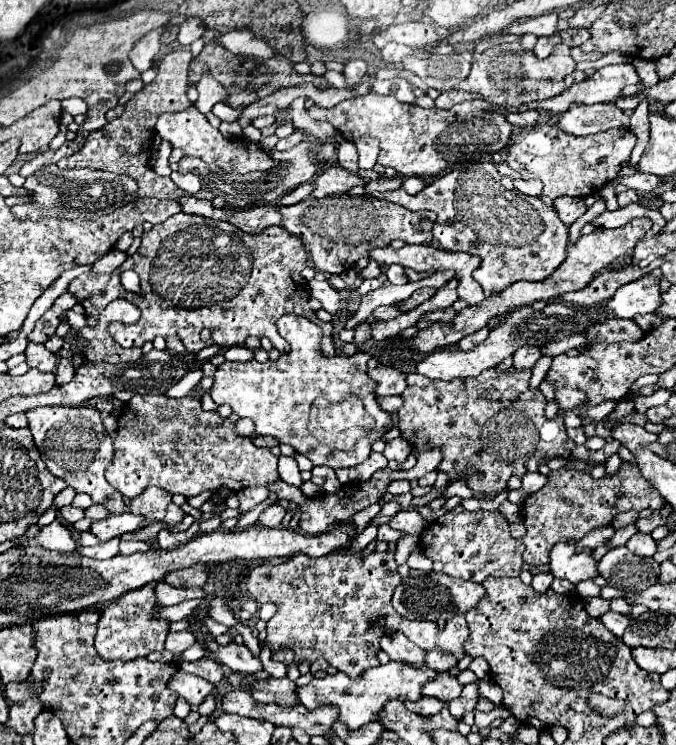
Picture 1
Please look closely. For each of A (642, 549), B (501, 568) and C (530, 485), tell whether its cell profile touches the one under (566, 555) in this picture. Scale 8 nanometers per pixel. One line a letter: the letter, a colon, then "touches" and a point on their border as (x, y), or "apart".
A: apart
B: apart
C: apart

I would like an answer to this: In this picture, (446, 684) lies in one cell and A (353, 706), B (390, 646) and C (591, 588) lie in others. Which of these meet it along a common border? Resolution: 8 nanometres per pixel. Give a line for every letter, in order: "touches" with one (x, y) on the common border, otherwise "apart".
A: touches (426, 682)
B: apart
C: apart

